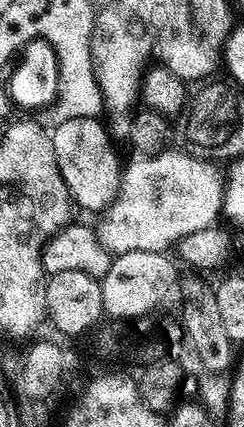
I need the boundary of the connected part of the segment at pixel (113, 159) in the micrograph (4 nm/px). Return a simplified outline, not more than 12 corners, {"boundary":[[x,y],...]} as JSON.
{"boundary":[[99,118],[51,128],[73,200],[103,212],[122,162]]}

